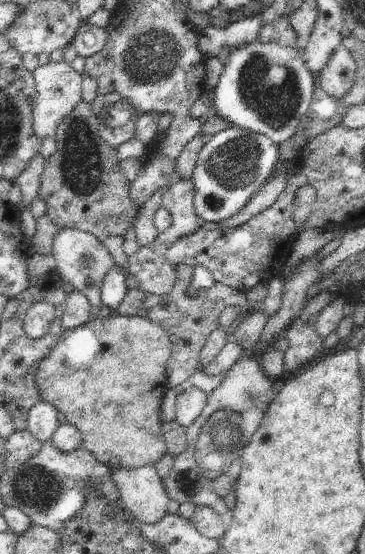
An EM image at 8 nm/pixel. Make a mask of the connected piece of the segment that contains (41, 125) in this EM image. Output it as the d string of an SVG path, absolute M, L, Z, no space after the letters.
M49 60L45 65L38 65L32 72L34 77L34 98L32 103L32 129L38 138L52 137L55 138L58 125L72 113L72 109L82 100L82 77L83 74L76 72L69 63L60 61L54 63Z

